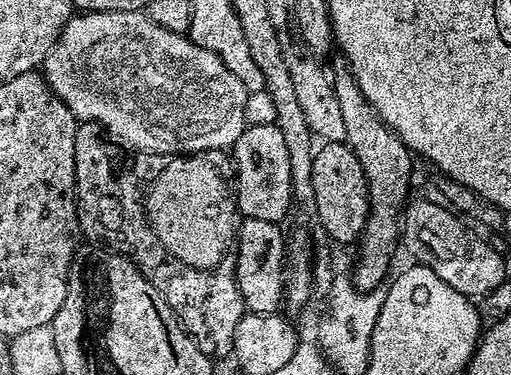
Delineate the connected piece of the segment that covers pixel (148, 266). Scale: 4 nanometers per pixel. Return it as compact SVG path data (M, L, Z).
M94 121L83 122L76 130L76 142L74 143L74 163L76 164L76 213L80 216L80 228L83 236L93 237L93 242L107 247L113 253L119 253L128 258L140 274L144 276L152 286L159 291L162 299L176 313L180 324L196 346L208 357L219 359L219 357L233 356L232 344L234 343L234 331L238 331L238 323L244 318L245 308L242 295L236 286L236 238L238 236L238 210L233 190L224 182L220 169L216 165L228 165L229 154L223 149L209 149L206 153L190 153L181 155L178 153L137 153L129 151L115 143L106 136L103 129Z

